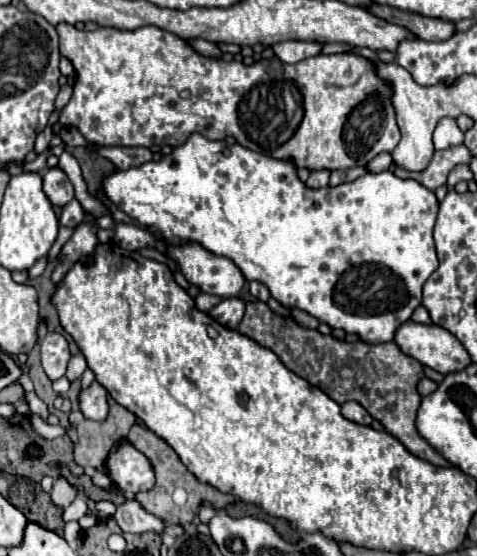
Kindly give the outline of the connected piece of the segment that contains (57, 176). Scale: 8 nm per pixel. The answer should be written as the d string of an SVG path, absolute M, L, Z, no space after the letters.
M48 168L42 174L42 190L52 206L66 206L74 198L74 188L60 168Z

